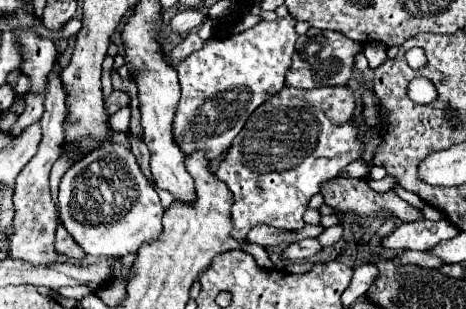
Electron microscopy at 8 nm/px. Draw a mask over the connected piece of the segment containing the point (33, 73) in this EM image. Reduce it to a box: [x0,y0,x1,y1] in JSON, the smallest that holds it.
[22,33,58,93]

